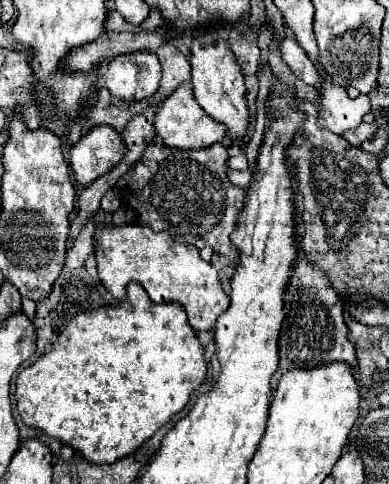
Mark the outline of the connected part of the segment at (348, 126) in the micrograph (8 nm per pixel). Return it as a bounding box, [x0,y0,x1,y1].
[319,77,371,135]

